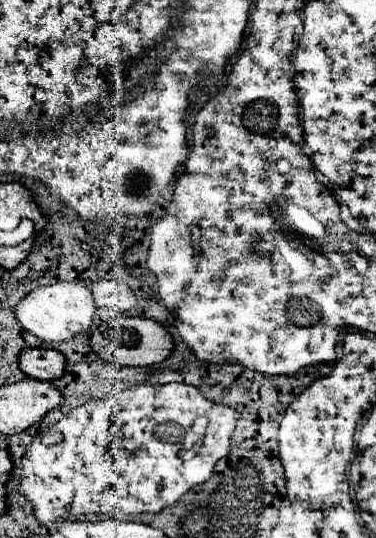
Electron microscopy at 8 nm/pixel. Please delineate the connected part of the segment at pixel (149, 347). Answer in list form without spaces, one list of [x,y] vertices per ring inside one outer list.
[[[116,318],[102,326],[98,326],[90,338],[92,350],[106,362],[122,364],[122,366],[152,366],[164,362],[172,350],[172,334],[156,320],[148,318]]]

